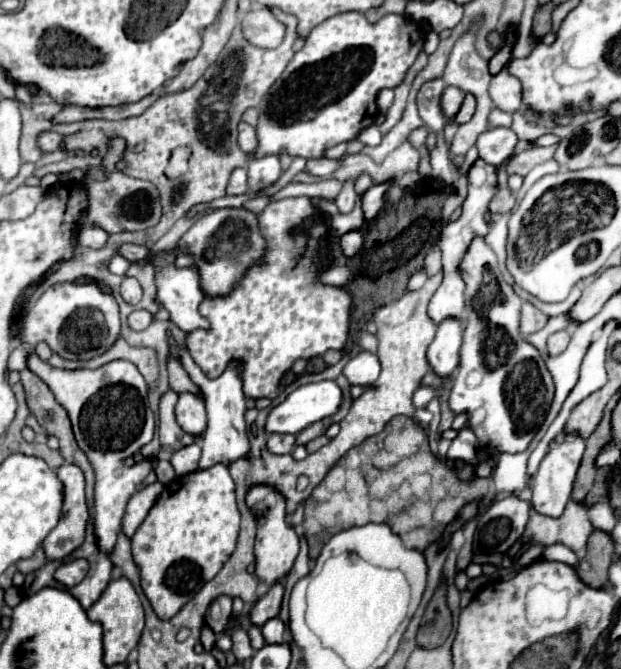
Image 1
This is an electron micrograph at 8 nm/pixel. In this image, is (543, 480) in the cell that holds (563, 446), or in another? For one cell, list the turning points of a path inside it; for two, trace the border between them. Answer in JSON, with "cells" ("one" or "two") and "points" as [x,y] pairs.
{"cells":"one","points":[[547,463]]}

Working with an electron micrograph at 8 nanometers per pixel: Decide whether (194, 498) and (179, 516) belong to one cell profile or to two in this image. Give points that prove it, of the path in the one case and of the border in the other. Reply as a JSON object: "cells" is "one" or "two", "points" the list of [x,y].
{"cells":"one","points":[[188,507]]}

